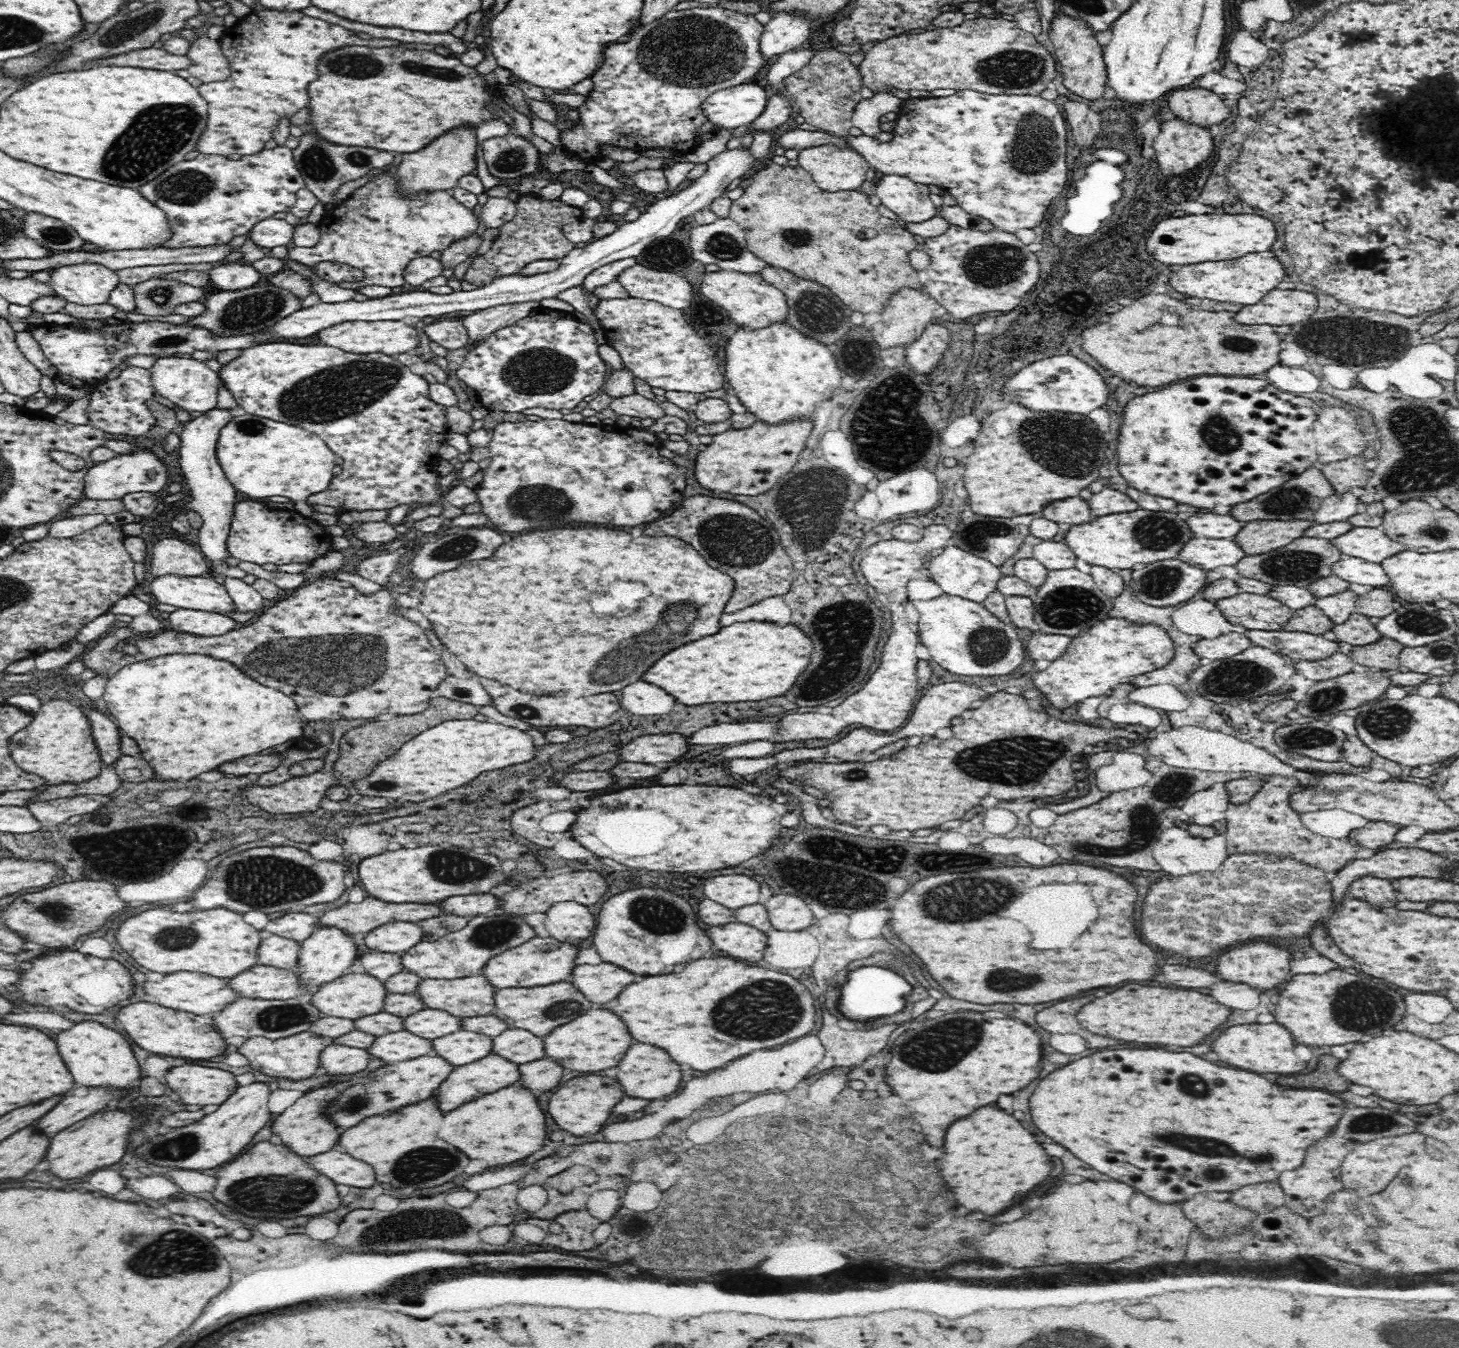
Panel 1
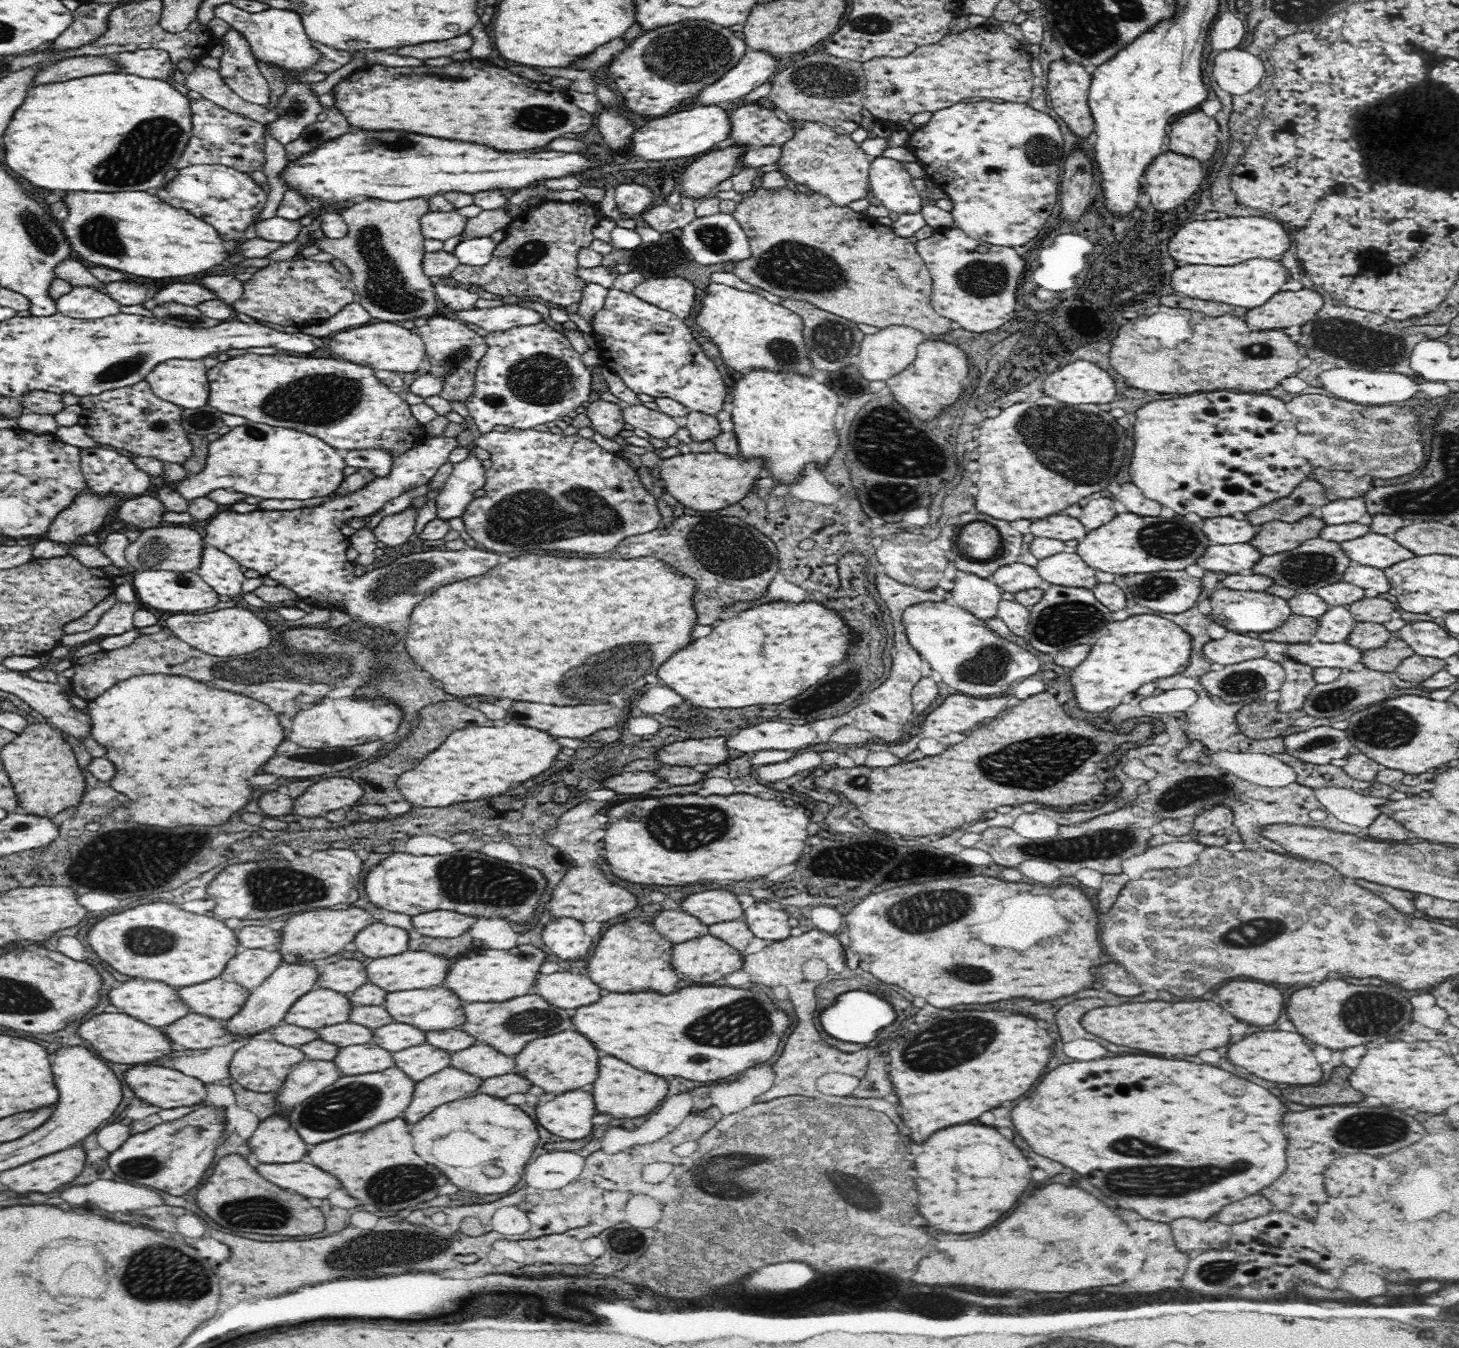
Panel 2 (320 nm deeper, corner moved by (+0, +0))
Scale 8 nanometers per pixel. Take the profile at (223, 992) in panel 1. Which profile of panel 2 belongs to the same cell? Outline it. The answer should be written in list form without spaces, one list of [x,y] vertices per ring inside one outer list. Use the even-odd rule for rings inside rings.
[[[132,979],[128,982],[118,984],[120,988],[114,988],[108,993],[112,1006],[116,1006],[122,1013],[131,1014],[132,1017],[140,1018],[140,1021],[147,1022],[156,1027],[166,1028],[176,1020],[192,1013],[190,1005],[180,997],[178,988],[166,985],[164,982],[145,979]]]

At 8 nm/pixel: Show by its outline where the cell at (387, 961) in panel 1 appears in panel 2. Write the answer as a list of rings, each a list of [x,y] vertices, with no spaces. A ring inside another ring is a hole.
[[[342,959],[335,964],[322,963],[316,988],[324,986],[347,993],[366,983],[368,983],[368,975],[366,975],[364,964],[354,959]]]

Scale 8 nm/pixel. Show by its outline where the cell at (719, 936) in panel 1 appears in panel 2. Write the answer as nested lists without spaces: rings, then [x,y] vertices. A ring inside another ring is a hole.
[[[710,934],[675,944],[674,969],[690,984],[721,982],[746,960],[735,946]]]

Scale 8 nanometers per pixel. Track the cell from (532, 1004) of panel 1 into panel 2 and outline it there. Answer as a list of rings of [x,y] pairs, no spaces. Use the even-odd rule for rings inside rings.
[[[534,992],[505,1001],[465,1002],[463,1008],[467,1019],[460,1028],[471,1034],[477,1043],[492,1044],[508,1056],[517,1055],[531,1040],[572,1029],[575,1016],[574,1009],[562,1009]]]

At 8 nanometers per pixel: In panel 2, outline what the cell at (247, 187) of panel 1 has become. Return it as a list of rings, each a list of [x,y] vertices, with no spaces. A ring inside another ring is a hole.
[[[194,165],[178,170],[178,174],[157,194],[169,206],[190,211],[211,224],[225,241],[240,238],[247,226],[266,206],[266,192],[260,190],[250,173],[222,165]]]

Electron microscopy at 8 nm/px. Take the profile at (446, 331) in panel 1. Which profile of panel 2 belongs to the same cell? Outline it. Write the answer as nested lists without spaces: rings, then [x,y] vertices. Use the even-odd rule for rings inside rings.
[[[442,315],[427,318],[427,323],[412,330],[425,344],[425,354],[428,363],[431,364],[429,372],[436,376],[446,377],[442,383],[442,390],[439,395],[452,402],[454,399],[465,403],[465,398],[469,396],[473,389],[473,376],[477,370],[478,362],[485,354],[484,337],[472,331],[456,319],[452,320]]]

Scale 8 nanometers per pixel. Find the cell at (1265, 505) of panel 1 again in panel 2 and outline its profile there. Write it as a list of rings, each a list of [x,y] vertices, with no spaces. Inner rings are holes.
[[[1305,479],[1287,498],[1276,500],[1245,515],[1248,521],[1257,526],[1272,520],[1295,523],[1301,518],[1318,515],[1328,502],[1321,483]]]

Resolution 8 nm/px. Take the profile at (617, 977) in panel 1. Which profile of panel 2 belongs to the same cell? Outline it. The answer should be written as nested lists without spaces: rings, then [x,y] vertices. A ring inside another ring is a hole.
[[[564,970],[539,978],[531,992],[539,993],[551,1004],[559,1005],[562,1009],[587,1007],[598,1002],[604,994],[604,990],[590,976],[580,973],[574,974]]]

